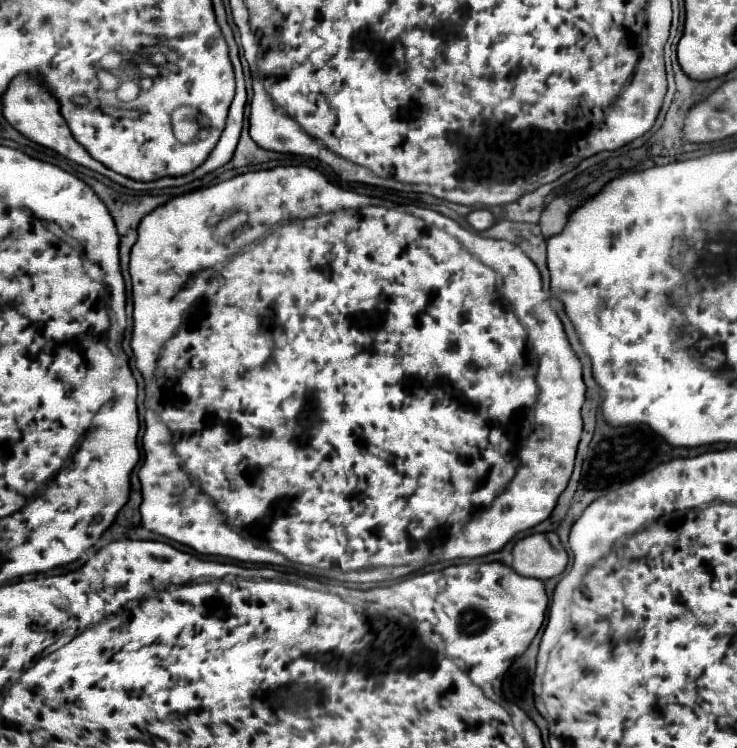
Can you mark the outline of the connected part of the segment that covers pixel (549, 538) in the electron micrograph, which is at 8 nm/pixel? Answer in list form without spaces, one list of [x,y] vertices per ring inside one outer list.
[[[556,532],[530,534],[512,548],[512,568],[530,578],[548,580],[560,576],[568,564],[568,554]]]

